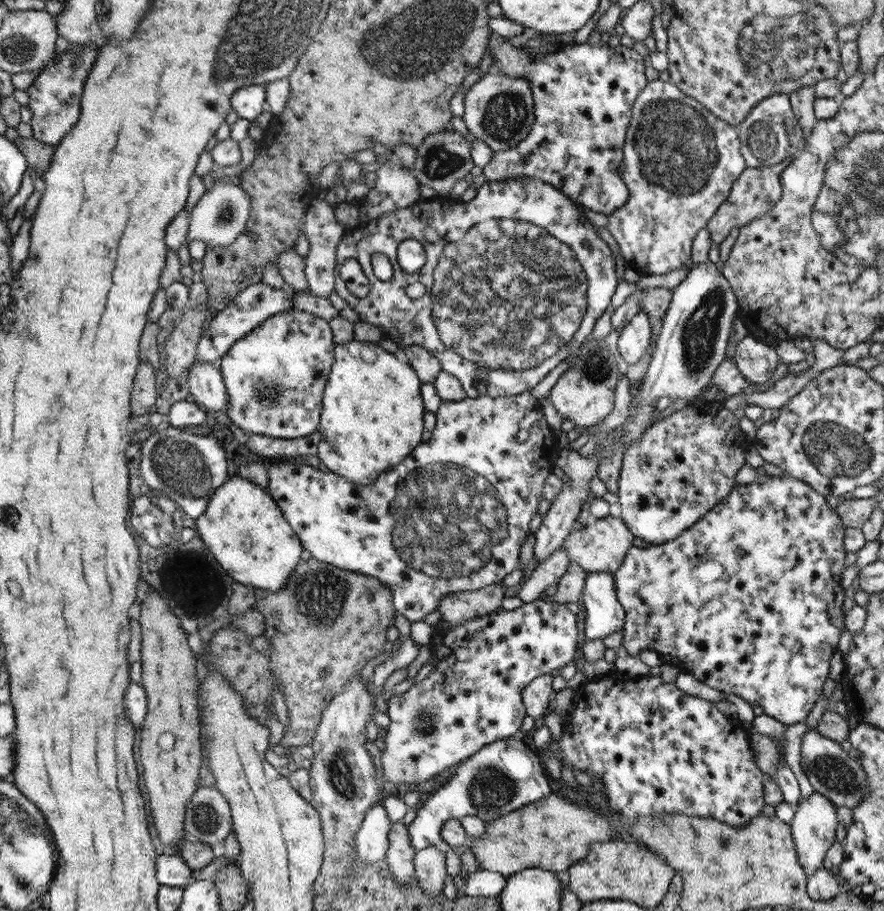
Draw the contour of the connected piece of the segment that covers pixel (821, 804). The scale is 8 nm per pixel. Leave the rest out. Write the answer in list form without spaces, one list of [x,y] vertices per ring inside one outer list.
[[[814,792],[794,807],[794,817],[790,821],[792,839],[798,852],[798,861],[806,873],[806,877],[812,877],[823,866],[826,852],[832,847],[836,837],[836,827],[839,821],[836,817],[836,806],[819,792]]]

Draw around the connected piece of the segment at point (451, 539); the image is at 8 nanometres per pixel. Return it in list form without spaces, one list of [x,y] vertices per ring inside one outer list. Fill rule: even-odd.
[[[530,391],[515,396],[492,397],[483,392],[478,398],[464,398],[458,402],[442,401],[436,412],[436,428],[432,437],[424,444],[419,444],[411,454],[397,467],[383,472],[374,483],[370,485],[358,485],[348,480],[339,473],[322,470],[312,464],[284,463],[280,461],[276,465],[267,468],[269,476],[268,492],[279,503],[291,527],[299,535],[303,549],[308,550],[311,558],[326,562],[328,565],[350,570],[352,572],[364,573],[366,576],[374,576],[391,588],[394,596],[396,612],[403,614],[411,623],[423,620],[427,614],[438,608],[438,602],[444,596],[455,592],[480,590],[488,585],[498,584],[502,579],[515,569],[518,569],[518,554],[520,546],[528,538],[528,526],[536,516],[542,488],[546,478],[550,476],[555,467],[555,459],[564,447],[566,439],[564,436],[554,436],[550,426],[544,420],[544,412],[540,408],[540,402],[532,396]]]

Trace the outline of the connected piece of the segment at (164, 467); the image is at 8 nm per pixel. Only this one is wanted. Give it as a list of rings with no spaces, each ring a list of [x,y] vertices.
[[[175,427],[157,431],[141,443],[139,469],[153,493],[169,496],[194,519],[207,510],[208,500],[228,478],[226,452],[216,436],[187,434]]]

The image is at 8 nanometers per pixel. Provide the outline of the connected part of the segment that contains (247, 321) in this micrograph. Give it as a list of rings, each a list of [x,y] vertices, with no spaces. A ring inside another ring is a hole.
[[[264,283],[253,284],[241,290],[228,307],[224,307],[216,313],[216,316],[210,321],[208,329],[201,335],[195,362],[213,363],[215,360],[222,359],[236,340],[254,330],[264,319],[282,311],[294,310],[293,292],[294,289],[287,292],[281,288],[272,288]]]

